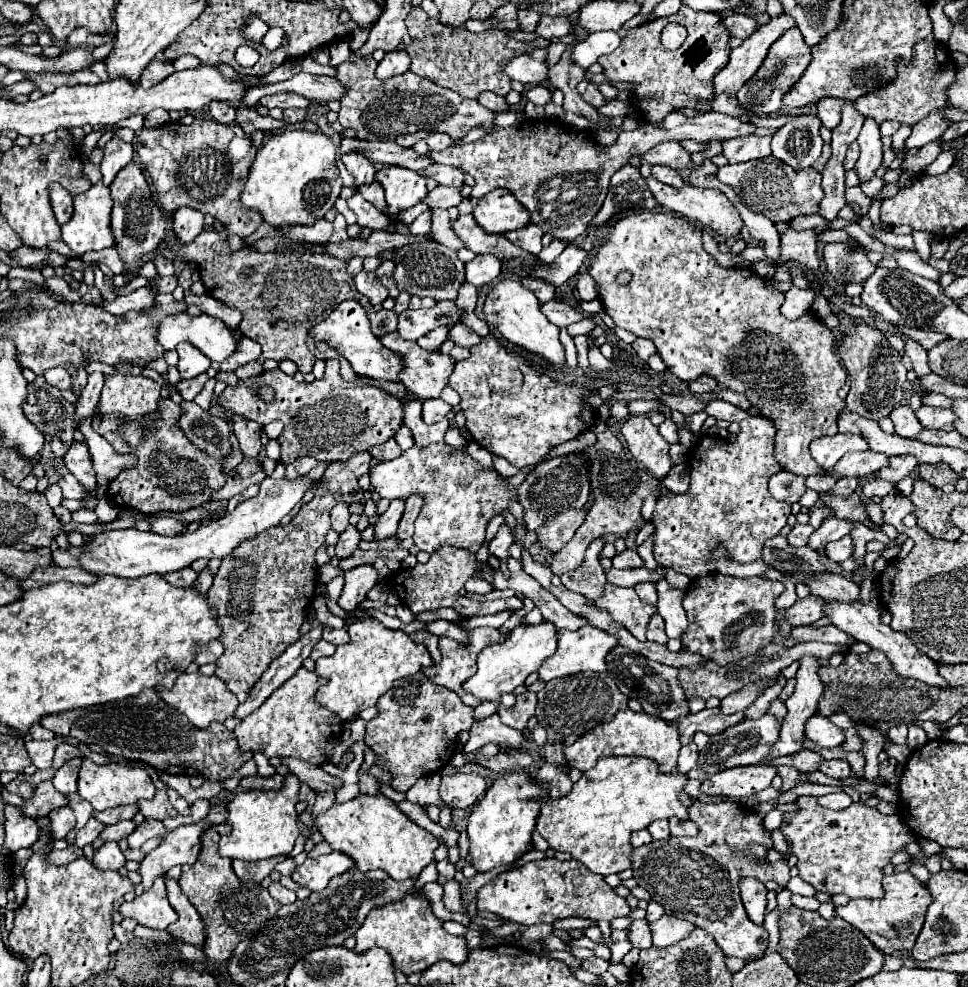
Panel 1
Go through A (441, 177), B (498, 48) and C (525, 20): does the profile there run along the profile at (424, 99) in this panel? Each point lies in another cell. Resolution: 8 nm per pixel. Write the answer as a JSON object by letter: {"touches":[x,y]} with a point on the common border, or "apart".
{"A":"apart","B":{"touches":[442,85]},"C":"apart"}

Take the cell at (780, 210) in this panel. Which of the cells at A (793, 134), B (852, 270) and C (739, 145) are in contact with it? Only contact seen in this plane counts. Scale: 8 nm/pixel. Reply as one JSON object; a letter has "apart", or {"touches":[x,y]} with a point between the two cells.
{"A":{"touches":[789,165]},"B":"apart","C":{"touches":[749,160]}}

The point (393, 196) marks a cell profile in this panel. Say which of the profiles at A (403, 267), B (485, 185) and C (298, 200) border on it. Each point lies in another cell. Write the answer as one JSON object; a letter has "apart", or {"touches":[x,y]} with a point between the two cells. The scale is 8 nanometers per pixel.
{"A":"apart","B":"apart","C":"apart"}

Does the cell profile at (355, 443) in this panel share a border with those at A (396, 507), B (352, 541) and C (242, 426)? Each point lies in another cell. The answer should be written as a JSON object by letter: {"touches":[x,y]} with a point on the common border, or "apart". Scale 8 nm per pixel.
{"A":"apart","B":"apart","C":{"touches":[243,418]}}

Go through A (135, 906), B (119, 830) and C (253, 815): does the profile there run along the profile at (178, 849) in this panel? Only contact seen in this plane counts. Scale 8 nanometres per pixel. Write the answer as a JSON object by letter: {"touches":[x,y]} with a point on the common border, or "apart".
{"A":{"touches":[153,881]},"B":"apart","C":{"touches":[226,811]}}

